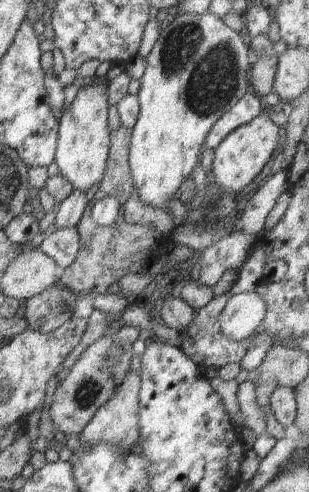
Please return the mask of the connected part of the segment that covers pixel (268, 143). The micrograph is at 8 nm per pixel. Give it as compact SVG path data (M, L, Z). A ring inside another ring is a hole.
M258 115L225 136L220 146L213 150L215 157L211 170L214 172L217 186L234 195L244 190L266 166L272 152L276 150L279 138L280 126L271 121L271 118L262 115Z

